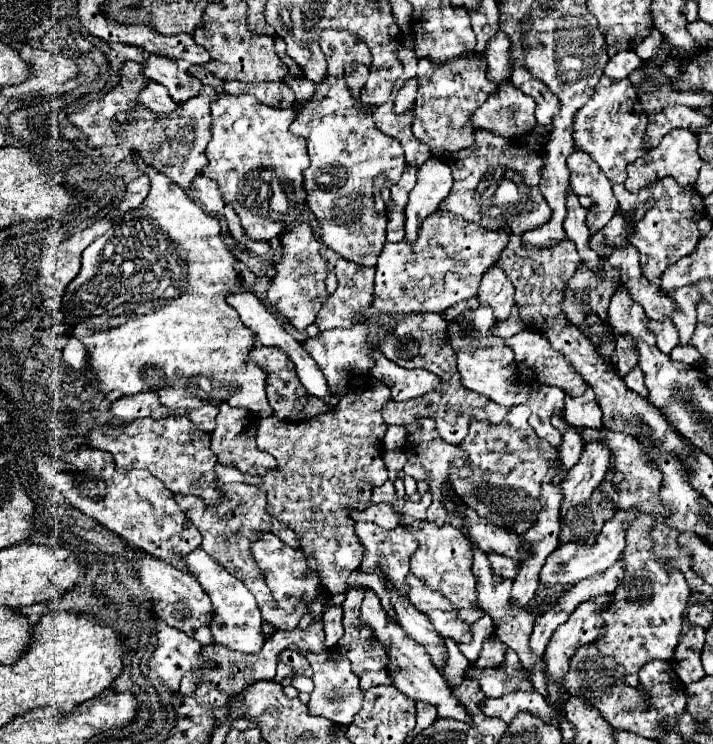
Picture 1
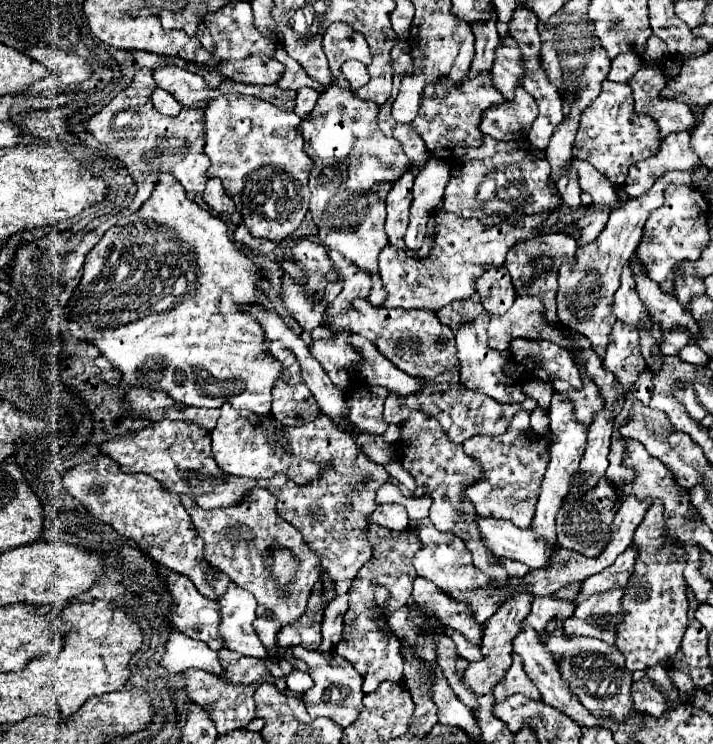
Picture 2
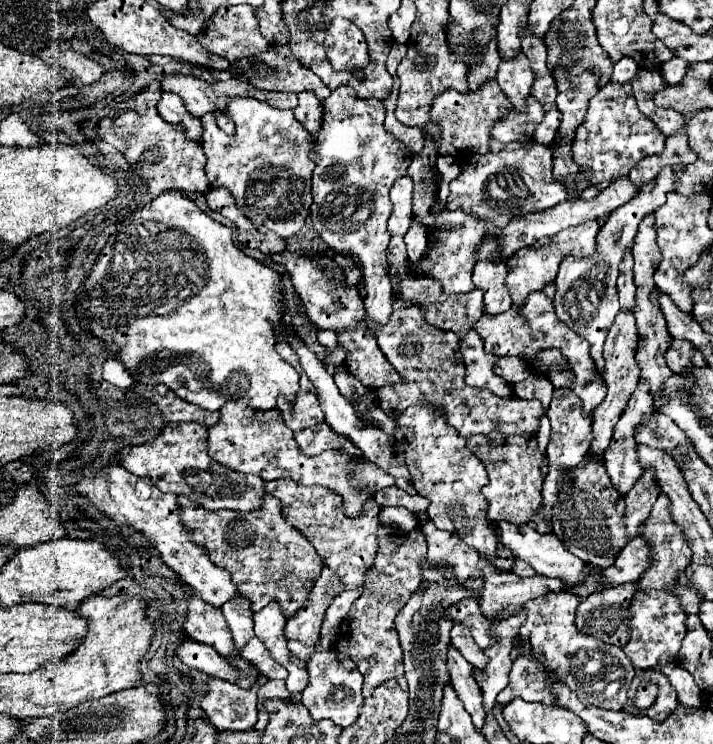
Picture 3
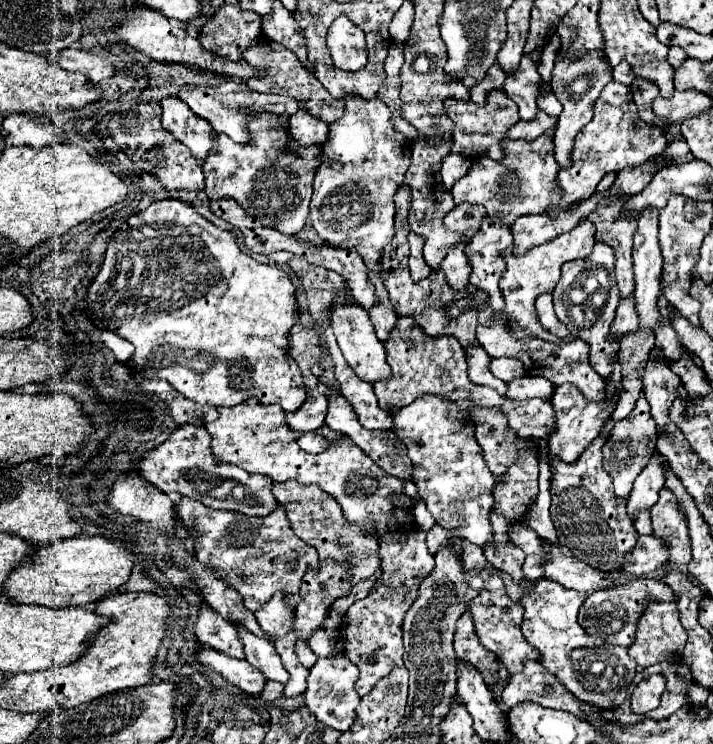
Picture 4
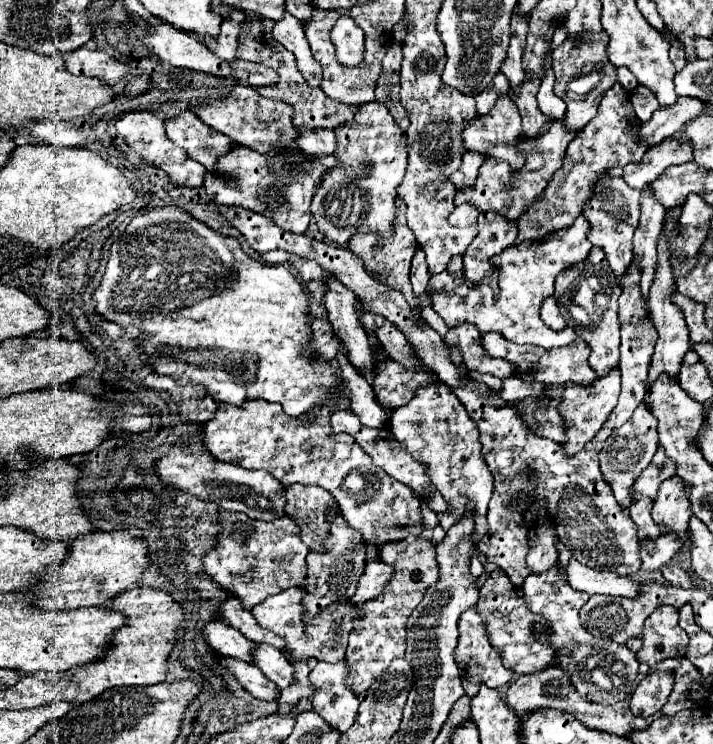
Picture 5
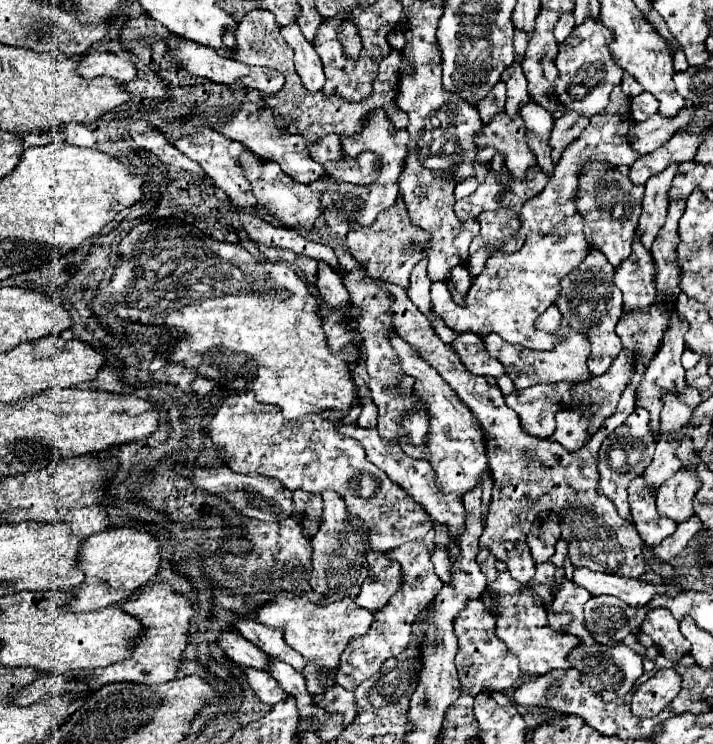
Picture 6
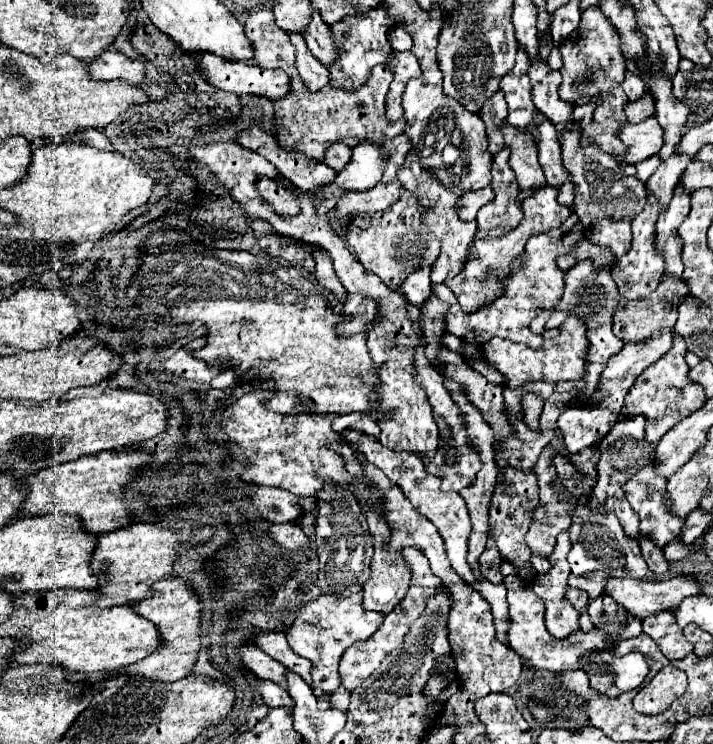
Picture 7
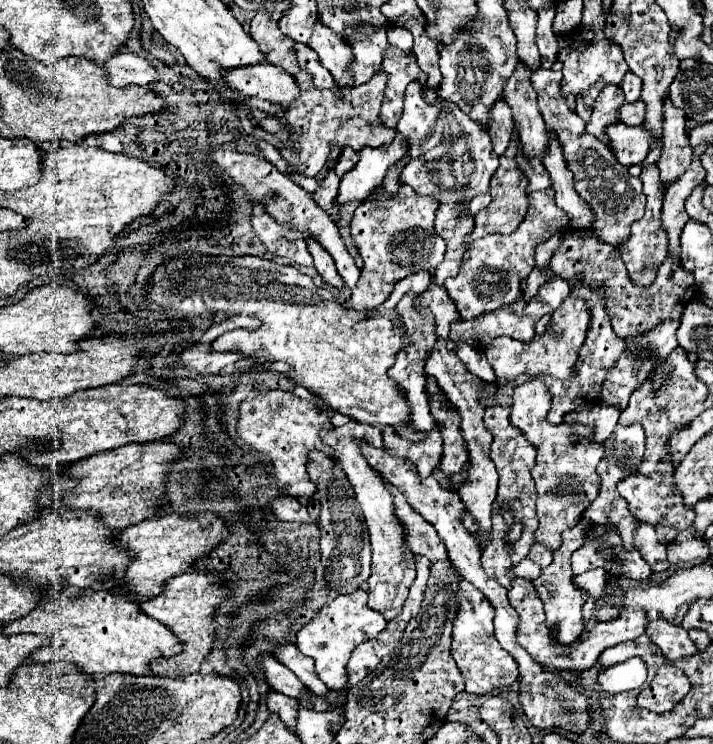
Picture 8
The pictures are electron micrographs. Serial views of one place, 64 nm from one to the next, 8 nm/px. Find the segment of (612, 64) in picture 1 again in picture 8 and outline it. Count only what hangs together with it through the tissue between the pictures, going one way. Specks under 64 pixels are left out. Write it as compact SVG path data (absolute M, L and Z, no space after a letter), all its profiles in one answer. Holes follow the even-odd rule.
M626 72L620 88L626 94L626 102L636 102L640 98L640 78L632 76L632 72Z

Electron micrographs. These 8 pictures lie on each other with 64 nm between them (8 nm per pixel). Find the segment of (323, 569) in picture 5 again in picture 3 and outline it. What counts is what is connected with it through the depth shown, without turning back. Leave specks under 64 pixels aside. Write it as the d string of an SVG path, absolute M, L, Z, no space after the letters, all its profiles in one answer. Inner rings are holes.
M328 568L322 570L320 578L314 582L314 588L306 604L298 614L286 622L286 640L298 640L306 646L316 646L320 642L320 624L330 602L344 590L342 582Z

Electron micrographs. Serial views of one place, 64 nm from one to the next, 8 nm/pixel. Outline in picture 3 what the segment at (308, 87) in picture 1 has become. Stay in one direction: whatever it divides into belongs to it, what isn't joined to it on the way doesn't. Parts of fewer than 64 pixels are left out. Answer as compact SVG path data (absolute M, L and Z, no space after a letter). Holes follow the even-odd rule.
M312 92L298 94L298 106L294 108L294 116L310 134L314 134L320 128L322 106L316 100L316 96L312 96Z

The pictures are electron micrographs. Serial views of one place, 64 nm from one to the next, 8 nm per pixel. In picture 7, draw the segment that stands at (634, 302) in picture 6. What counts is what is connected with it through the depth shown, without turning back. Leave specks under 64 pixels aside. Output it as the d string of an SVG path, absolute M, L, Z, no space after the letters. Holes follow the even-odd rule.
M648 194L646 208L640 212L640 216L636 216L636 220L632 220L632 246L616 262L616 268L612 270L612 278L618 284L620 294L628 296L628 300L636 300L640 296L650 296L656 290L656 284L660 282L660 276L664 274L664 260L654 248L654 236L656 236L654 224L656 224L656 218L658 218L656 214L658 214L656 198Z

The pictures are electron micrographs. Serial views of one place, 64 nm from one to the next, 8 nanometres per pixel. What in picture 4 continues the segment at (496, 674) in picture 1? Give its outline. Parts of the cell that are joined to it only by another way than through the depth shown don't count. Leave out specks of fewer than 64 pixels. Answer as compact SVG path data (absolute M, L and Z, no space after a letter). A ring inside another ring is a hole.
M528 660L524 672L510 676L510 682L500 694L504 708L512 708L518 702L536 702L546 708L566 710L580 716L580 700L576 700L540 662Z

